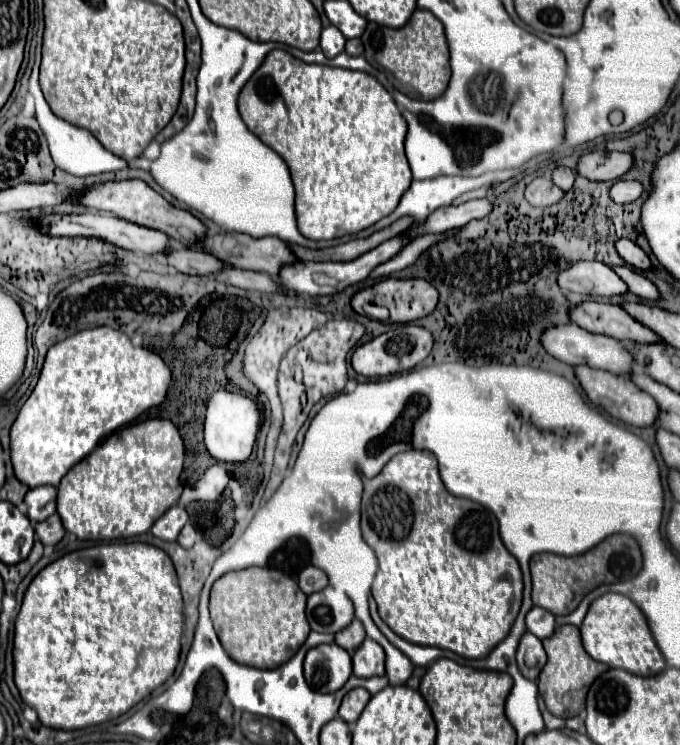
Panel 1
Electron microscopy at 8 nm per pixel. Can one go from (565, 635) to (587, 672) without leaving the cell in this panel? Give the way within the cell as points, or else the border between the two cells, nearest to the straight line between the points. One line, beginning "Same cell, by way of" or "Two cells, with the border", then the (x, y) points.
Same cell, by way of (582, 654)

